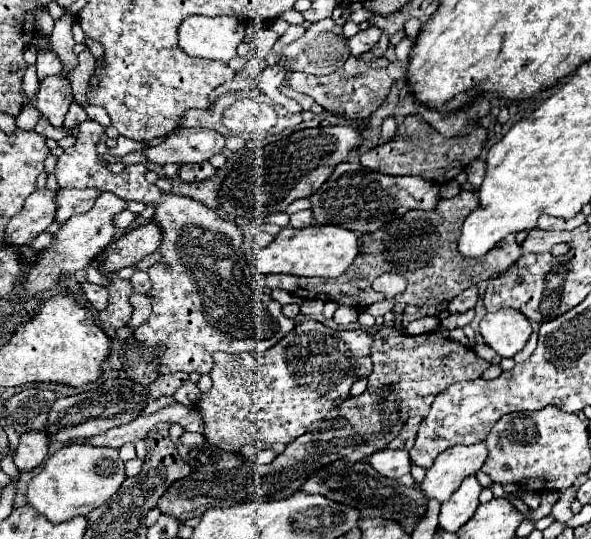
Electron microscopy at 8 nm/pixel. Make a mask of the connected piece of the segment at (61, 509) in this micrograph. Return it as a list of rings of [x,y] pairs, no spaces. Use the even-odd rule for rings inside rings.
[[[71,442],[47,458],[43,470],[31,478],[27,500],[49,522],[67,522],[75,516],[87,516],[91,510],[101,506],[117,492],[123,480],[125,470],[117,448],[97,448],[91,444]]]

